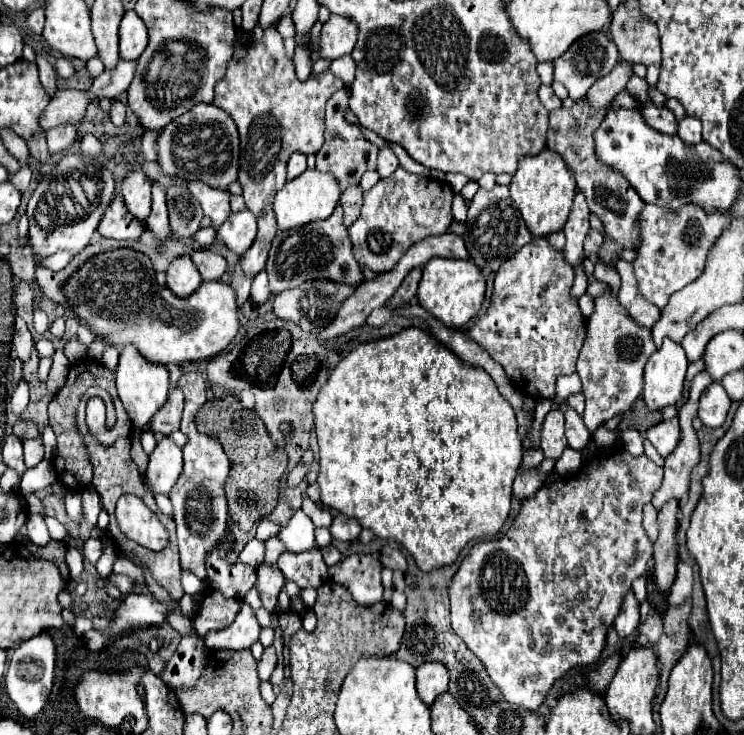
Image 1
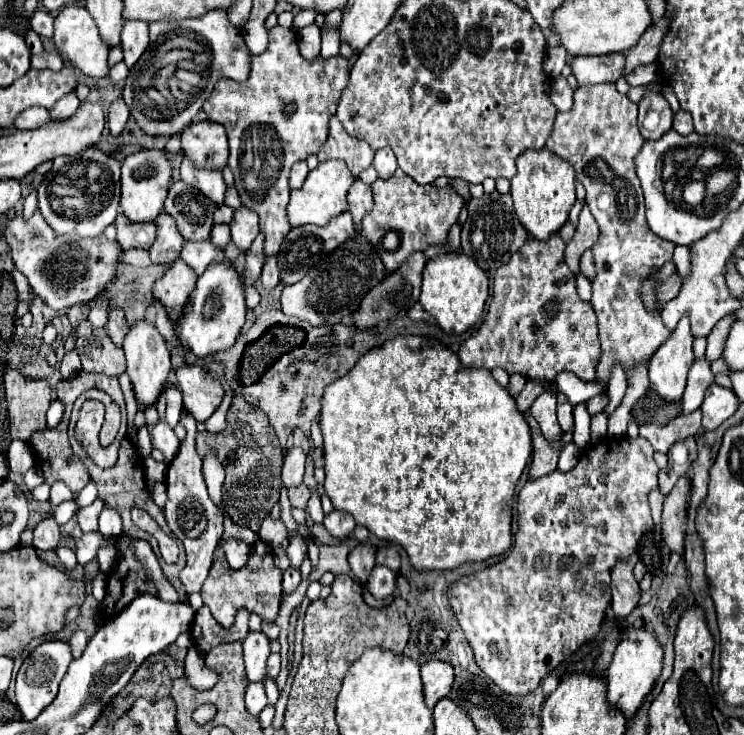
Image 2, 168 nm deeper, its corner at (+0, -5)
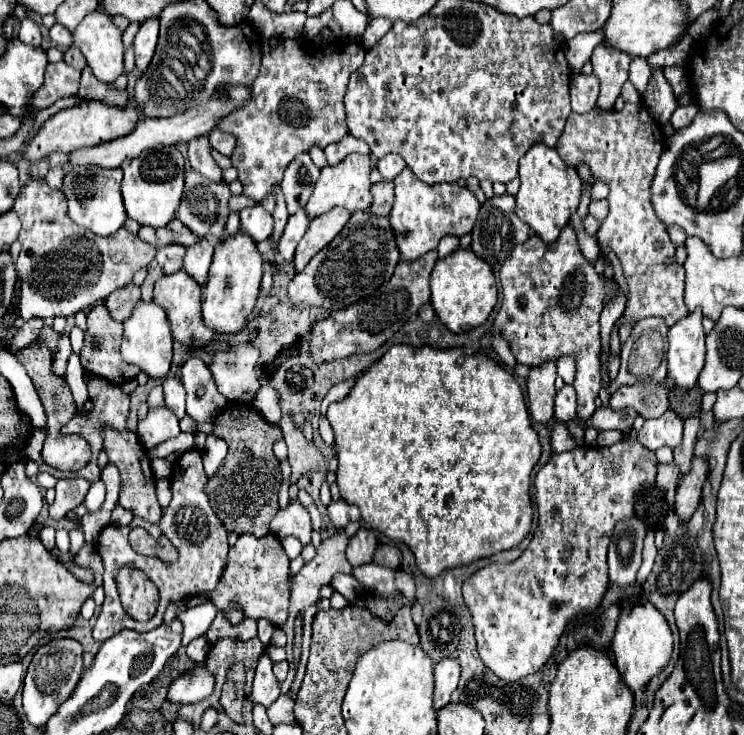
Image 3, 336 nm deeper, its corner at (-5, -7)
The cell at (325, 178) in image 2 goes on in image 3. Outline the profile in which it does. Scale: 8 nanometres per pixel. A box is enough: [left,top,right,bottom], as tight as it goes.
[305,154,373,220]

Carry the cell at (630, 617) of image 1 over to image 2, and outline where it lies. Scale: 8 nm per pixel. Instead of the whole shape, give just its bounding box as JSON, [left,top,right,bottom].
[612,554,640,620]

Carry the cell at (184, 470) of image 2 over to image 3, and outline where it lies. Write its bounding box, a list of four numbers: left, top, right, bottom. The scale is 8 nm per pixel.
[93,448,229,642]

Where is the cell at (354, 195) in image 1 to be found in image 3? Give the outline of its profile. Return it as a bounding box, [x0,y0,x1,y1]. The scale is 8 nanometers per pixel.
[369,180,393,216]

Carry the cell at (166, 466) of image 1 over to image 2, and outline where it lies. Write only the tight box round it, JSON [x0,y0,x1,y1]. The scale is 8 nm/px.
[148,420,180,462]

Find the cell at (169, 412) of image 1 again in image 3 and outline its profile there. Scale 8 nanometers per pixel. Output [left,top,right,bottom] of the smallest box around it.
[163,378,185,418]

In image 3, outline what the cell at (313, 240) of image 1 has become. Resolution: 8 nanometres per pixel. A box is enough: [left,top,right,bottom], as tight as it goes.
[293,208,351,272]

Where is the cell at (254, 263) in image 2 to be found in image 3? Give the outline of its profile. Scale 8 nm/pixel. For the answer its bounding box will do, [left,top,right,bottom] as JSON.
[261,190,289,248]

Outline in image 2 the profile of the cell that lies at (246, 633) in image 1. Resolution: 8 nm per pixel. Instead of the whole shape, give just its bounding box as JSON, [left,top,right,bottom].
[242,632,270,682]

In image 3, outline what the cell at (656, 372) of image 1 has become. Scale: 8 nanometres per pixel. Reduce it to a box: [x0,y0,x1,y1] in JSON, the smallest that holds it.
[667,312,705,388]

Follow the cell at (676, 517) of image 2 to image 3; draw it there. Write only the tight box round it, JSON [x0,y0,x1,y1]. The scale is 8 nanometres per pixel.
[675,458,707,522]

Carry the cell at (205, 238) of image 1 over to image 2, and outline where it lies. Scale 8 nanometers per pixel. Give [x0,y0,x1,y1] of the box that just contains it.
[210,224,230,248]

